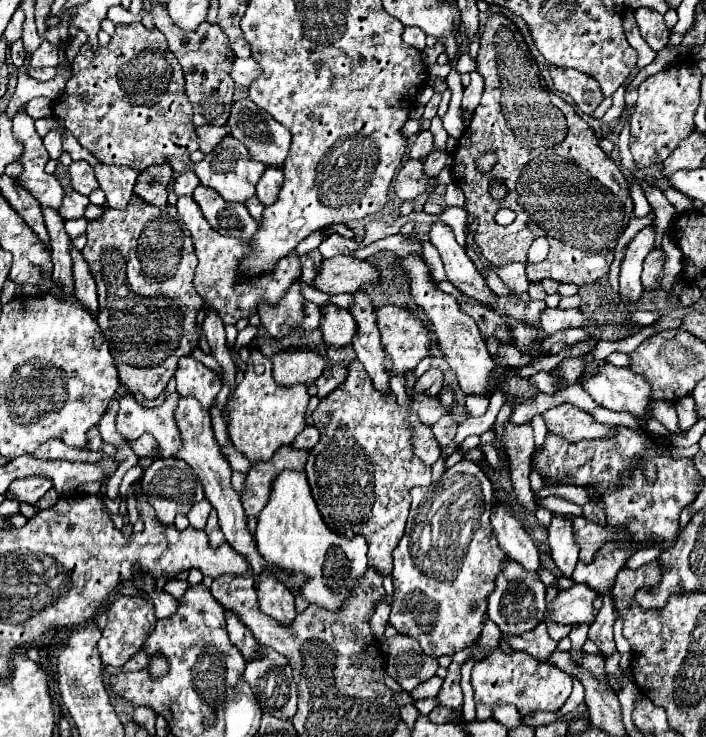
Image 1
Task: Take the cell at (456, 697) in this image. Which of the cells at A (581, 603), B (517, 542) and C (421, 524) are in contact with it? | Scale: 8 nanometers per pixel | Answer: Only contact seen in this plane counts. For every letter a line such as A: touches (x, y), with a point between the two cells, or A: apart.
A: apart
B: apart
C: touches (463, 647)

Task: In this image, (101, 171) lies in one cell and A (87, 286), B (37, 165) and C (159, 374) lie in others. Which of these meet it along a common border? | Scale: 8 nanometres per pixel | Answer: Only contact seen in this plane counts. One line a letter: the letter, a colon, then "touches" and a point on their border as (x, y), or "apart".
A: apart
B: apart
C: touches (122, 208)

